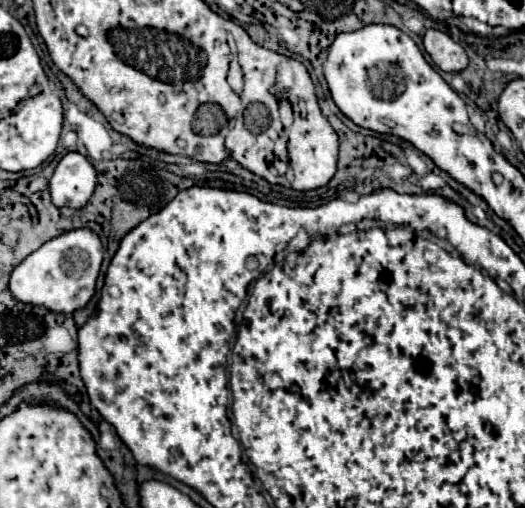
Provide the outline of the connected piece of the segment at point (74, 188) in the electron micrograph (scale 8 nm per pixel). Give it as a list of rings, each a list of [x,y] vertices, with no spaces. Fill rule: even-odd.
[[[78,152],[66,154],[58,162],[54,176],[50,178],[52,202],[58,208],[66,206],[72,210],[80,210],[92,196],[94,188],[96,188],[96,170],[92,162]]]

